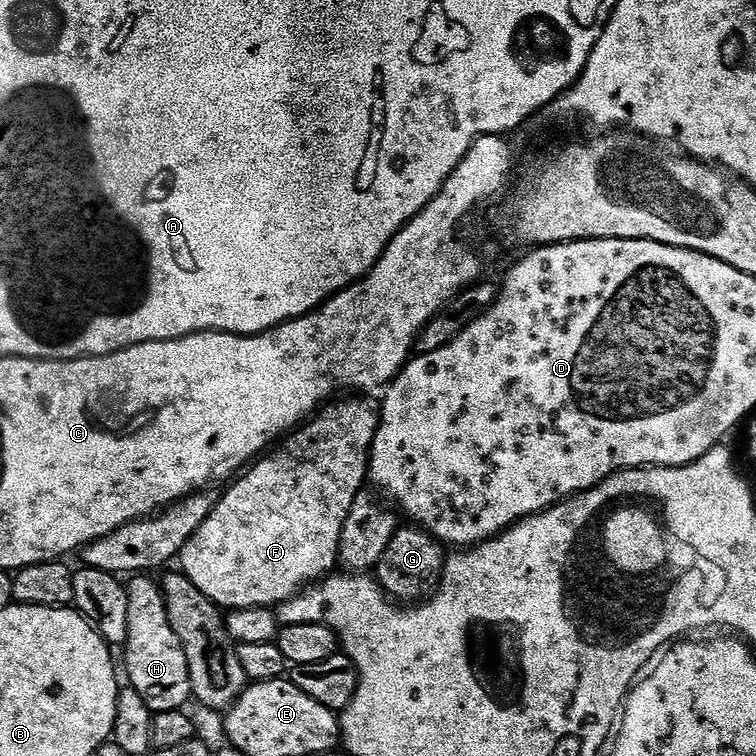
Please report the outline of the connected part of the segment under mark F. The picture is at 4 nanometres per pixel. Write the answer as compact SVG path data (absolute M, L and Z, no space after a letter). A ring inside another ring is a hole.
M340 398L340 401L338 400L329 403L311 422L305 423L299 430L293 431L275 450L269 451L263 458L257 459L231 485L233 488L221 500L217 499L213 503L212 513L206 518L206 522L202 522L202 526L198 526L198 530L192 535L190 542L186 542L186 546L181 550L178 564L184 575L190 578L190 582L194 582L194 586L198 586L198 590L202 590L202 594L206 594L206 598L210 598L212 604L216 604L222 610L272 608L273 606L285 604L287 600L291 600L305 586L325 579L335 569L332 567L337 567L340 555L340 535L344 529L346 518L350 514L350 506L354 506L354 498L358 498L358 494L369 479L372 443L376 437L376 431L380 428L380 408L368 401L371 399Z

